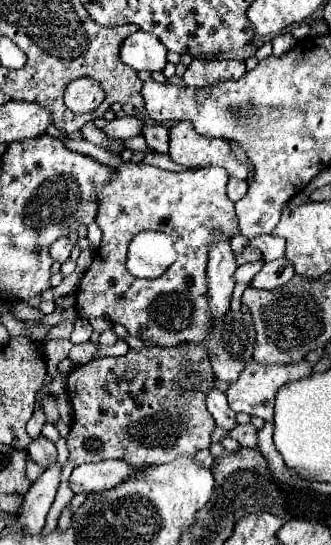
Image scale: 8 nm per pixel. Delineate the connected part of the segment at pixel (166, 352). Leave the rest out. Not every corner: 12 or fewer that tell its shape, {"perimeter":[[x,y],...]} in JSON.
{"perimeter":[[210,246],[200,344],[128,350],[66,380],[74,466],[166,464],[210,446],[206,342],[232,300]]}

